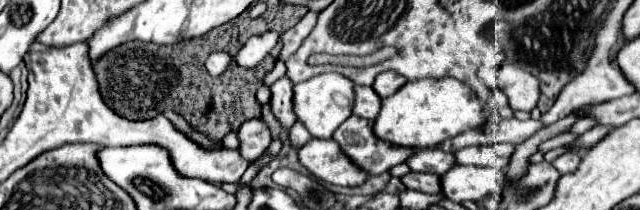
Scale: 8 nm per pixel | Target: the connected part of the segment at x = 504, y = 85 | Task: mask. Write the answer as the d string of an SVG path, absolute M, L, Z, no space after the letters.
M502 64L498 70L498 88L508 96L512 110L530 112L536 108L540 98L540 84L536 76L530 76L530 72L514 68L512 64Z

